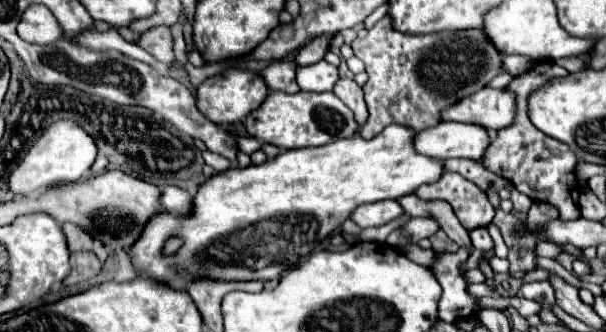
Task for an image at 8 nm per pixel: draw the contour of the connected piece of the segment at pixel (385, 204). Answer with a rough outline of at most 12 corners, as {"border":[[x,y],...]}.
{"border":[[395,200],[363,204],[351,220],[361,228],[387,224],[403,208]]}

